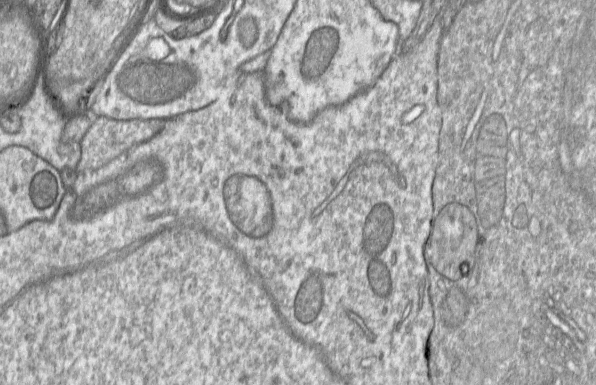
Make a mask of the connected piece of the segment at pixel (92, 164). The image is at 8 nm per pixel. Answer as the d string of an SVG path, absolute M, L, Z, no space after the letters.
M104 116L94 117L91 127L80 142L81 158L75 171L78 173L106 165L133 146L154 137L163 129L165 122L161 118L117 120Z

